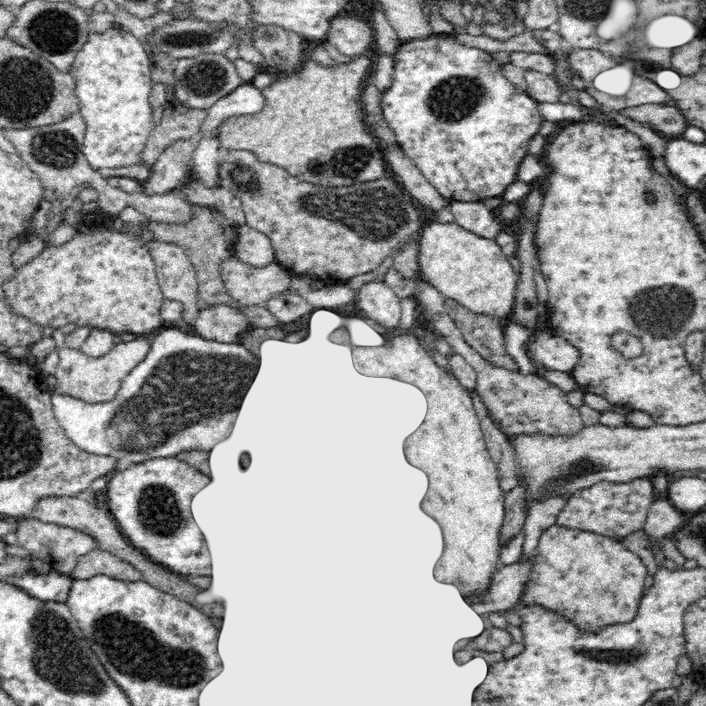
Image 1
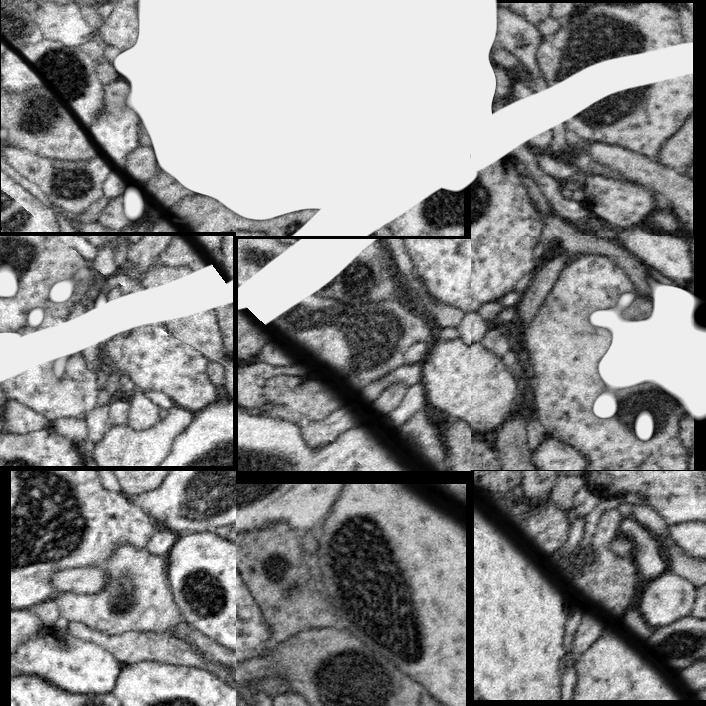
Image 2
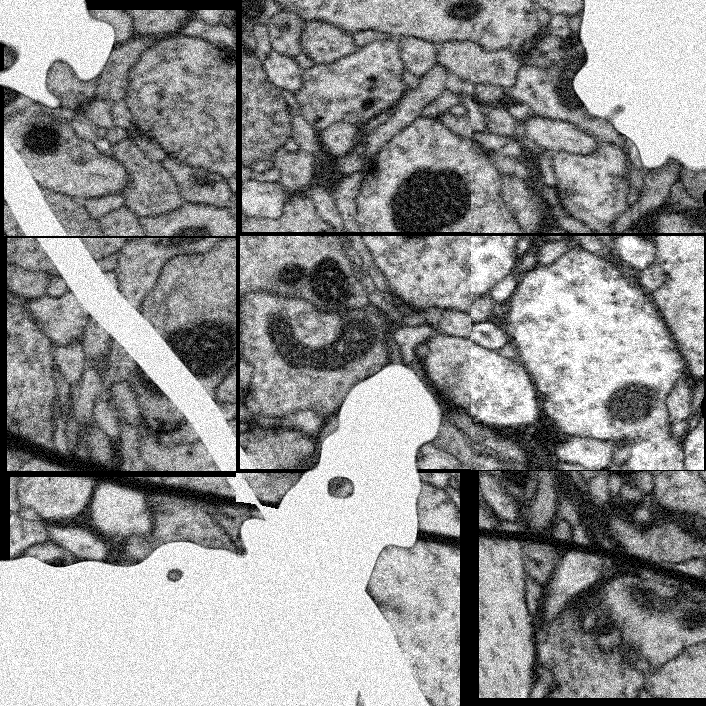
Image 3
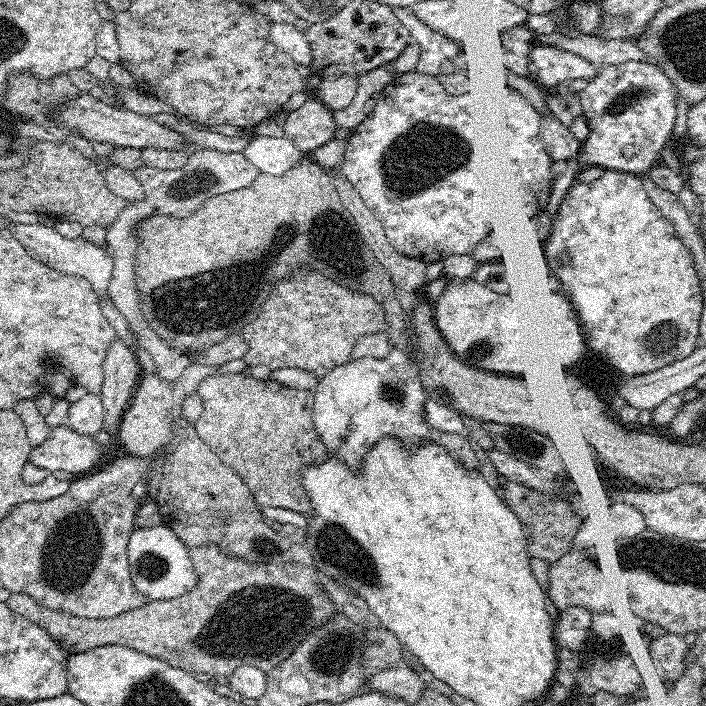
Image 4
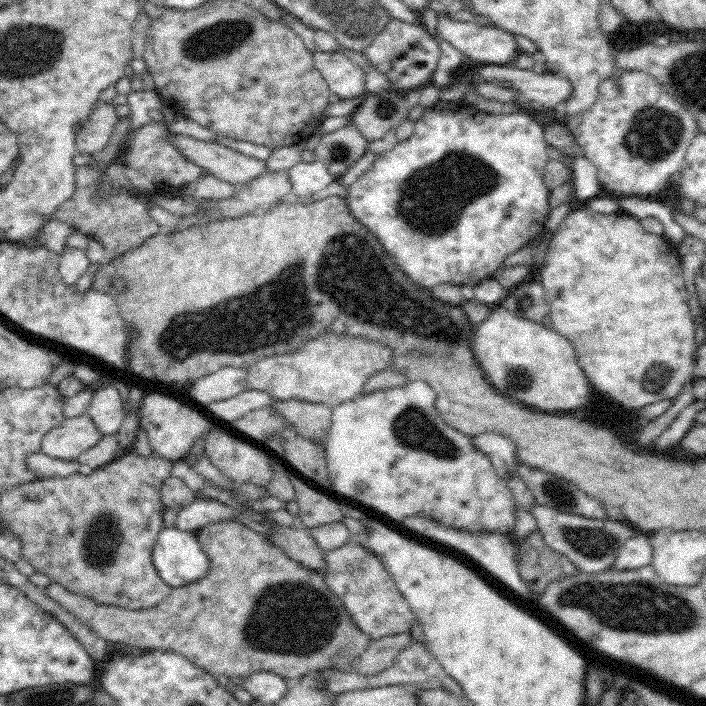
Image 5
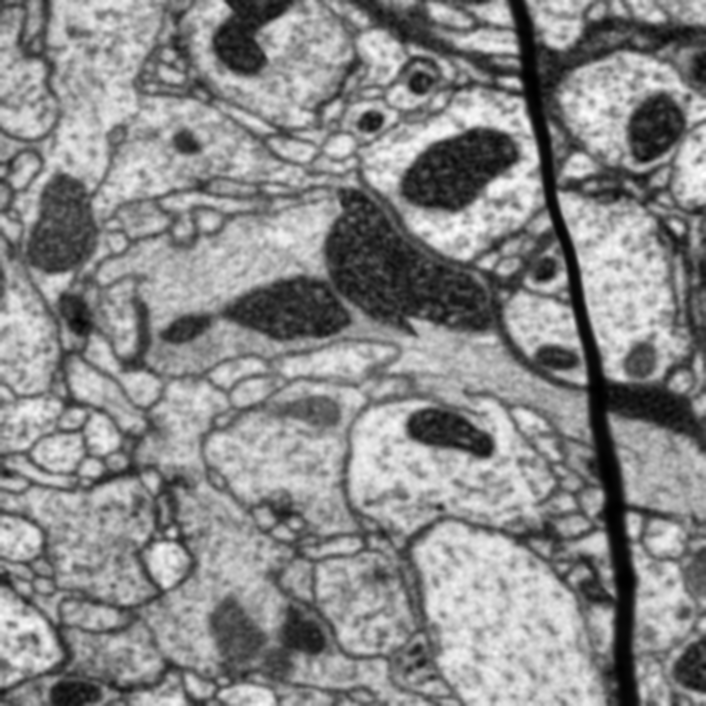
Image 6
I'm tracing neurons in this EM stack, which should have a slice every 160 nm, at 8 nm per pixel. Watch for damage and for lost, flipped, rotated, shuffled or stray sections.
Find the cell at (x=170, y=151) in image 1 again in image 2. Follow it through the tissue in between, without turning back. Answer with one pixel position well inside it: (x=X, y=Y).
(x=155, y=242)

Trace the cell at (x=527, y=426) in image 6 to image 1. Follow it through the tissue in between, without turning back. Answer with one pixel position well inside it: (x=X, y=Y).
(x=191, y=394)

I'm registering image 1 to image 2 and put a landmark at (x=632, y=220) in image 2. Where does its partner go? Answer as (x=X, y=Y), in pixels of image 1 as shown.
(x=634, y=118)

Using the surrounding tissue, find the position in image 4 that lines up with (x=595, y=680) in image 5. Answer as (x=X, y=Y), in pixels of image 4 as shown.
(x=579, y=678)

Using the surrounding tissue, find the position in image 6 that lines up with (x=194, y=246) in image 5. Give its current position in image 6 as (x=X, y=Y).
(x=222, y=228)

